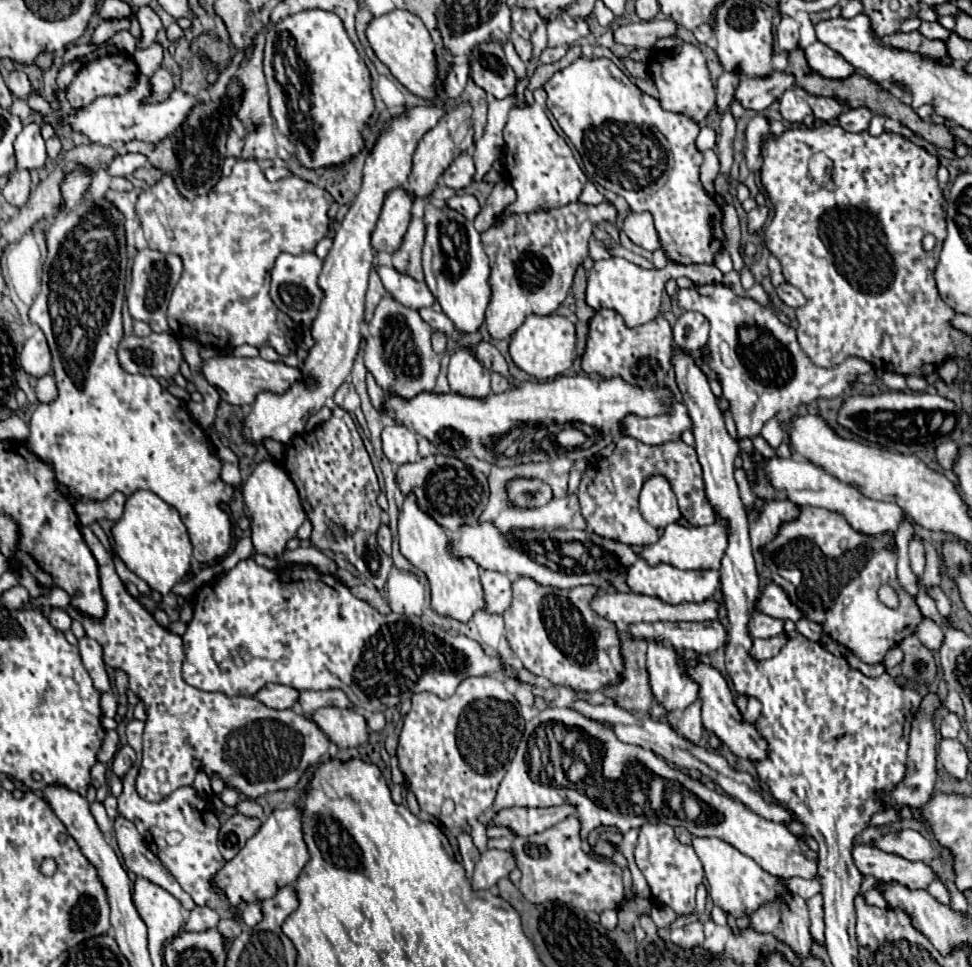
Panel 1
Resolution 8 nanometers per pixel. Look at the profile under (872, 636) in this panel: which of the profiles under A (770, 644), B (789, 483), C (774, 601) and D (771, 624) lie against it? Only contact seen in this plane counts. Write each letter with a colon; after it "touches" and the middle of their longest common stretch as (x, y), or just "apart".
A: apart
B: touches (847, 520)
C: touches (789, 597)
D: apart

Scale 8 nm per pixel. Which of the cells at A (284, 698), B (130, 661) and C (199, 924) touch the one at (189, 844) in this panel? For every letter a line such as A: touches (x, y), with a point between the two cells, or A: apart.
A: apart
B: touches (150, 800)
C: touches (209, 907)

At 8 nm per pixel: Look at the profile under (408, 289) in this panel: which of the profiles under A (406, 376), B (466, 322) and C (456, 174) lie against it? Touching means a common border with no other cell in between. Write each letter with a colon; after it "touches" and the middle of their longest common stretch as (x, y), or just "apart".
A: touches (401, 303)
B: touches (430, 291)
C: apart

